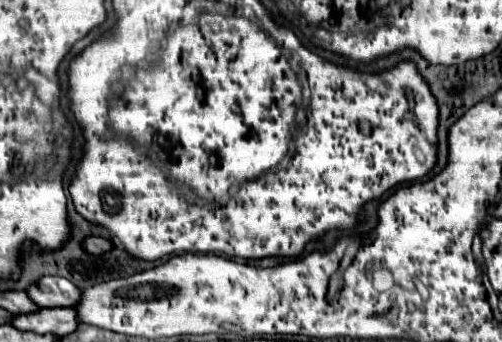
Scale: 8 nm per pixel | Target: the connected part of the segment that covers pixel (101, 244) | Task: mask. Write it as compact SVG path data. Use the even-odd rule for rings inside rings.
M90 237L84 241L84 249L92 255L102 255L102 253L110 251L112 247L114 247L114 241L106 239L106 237Z

